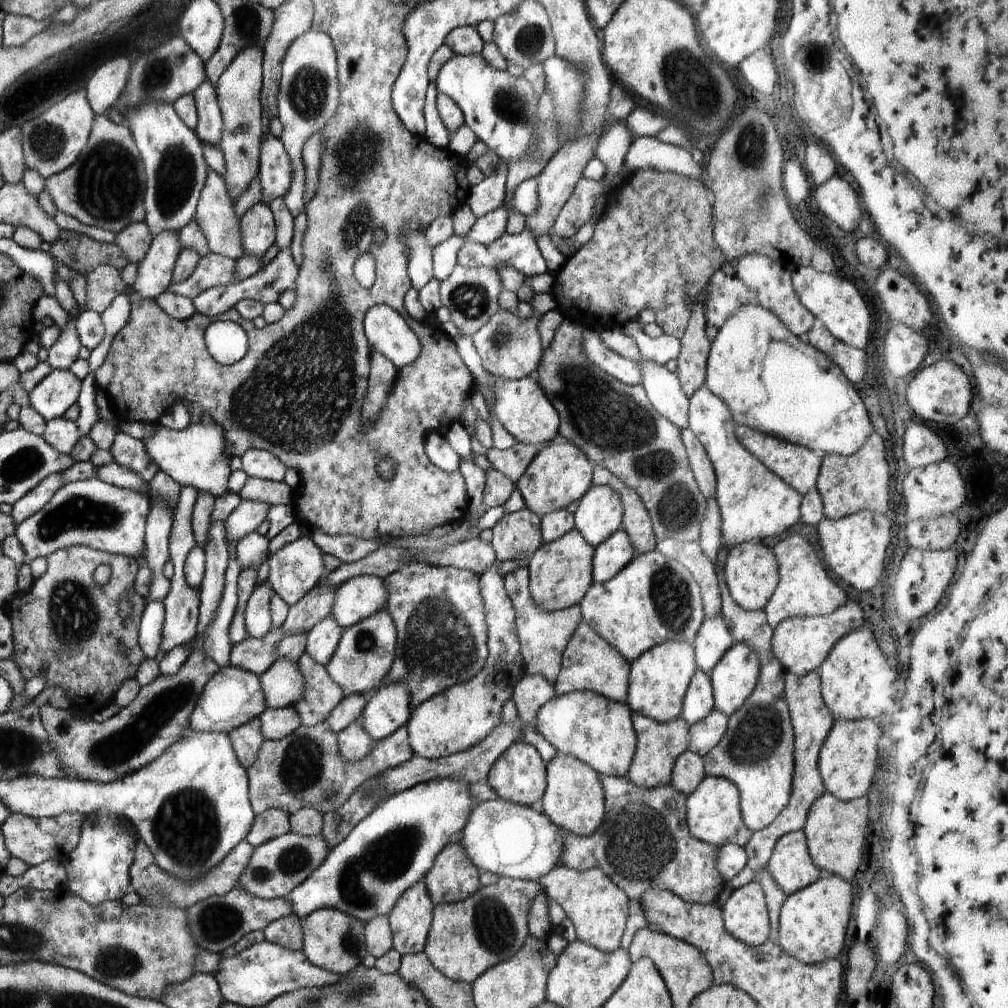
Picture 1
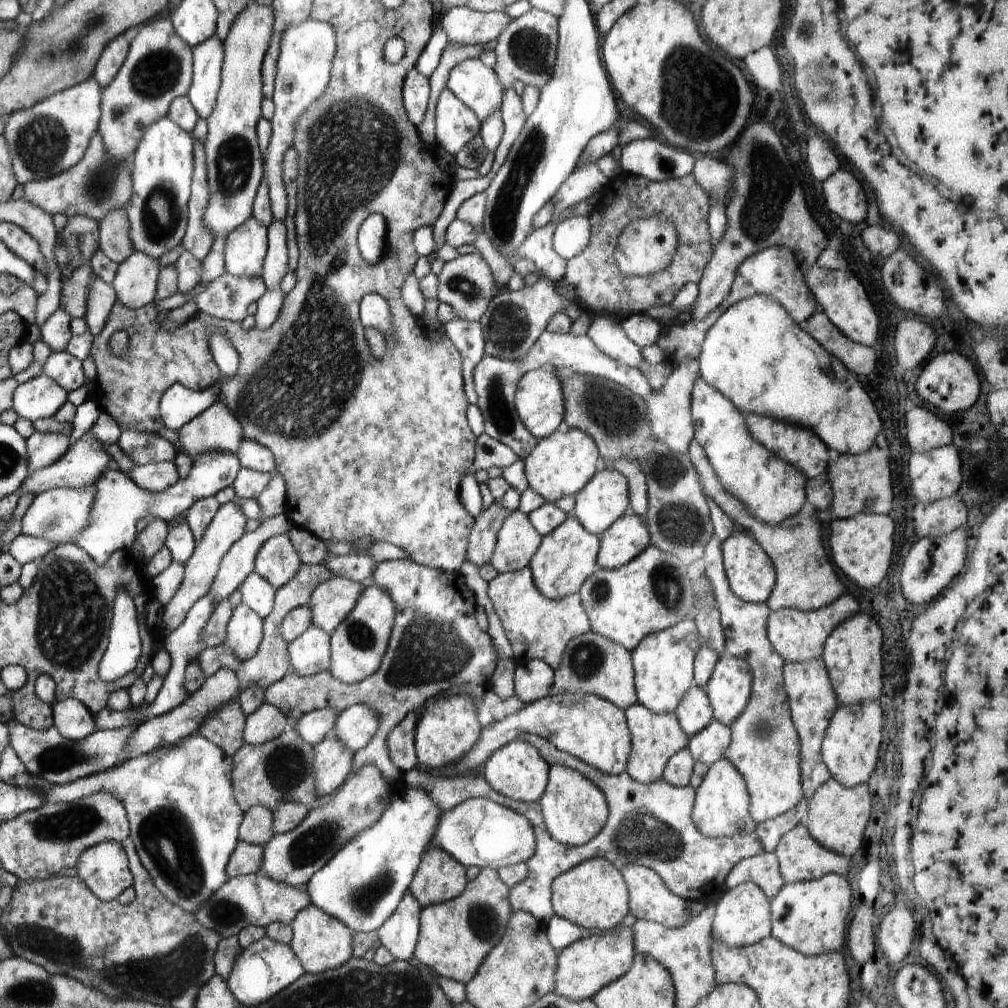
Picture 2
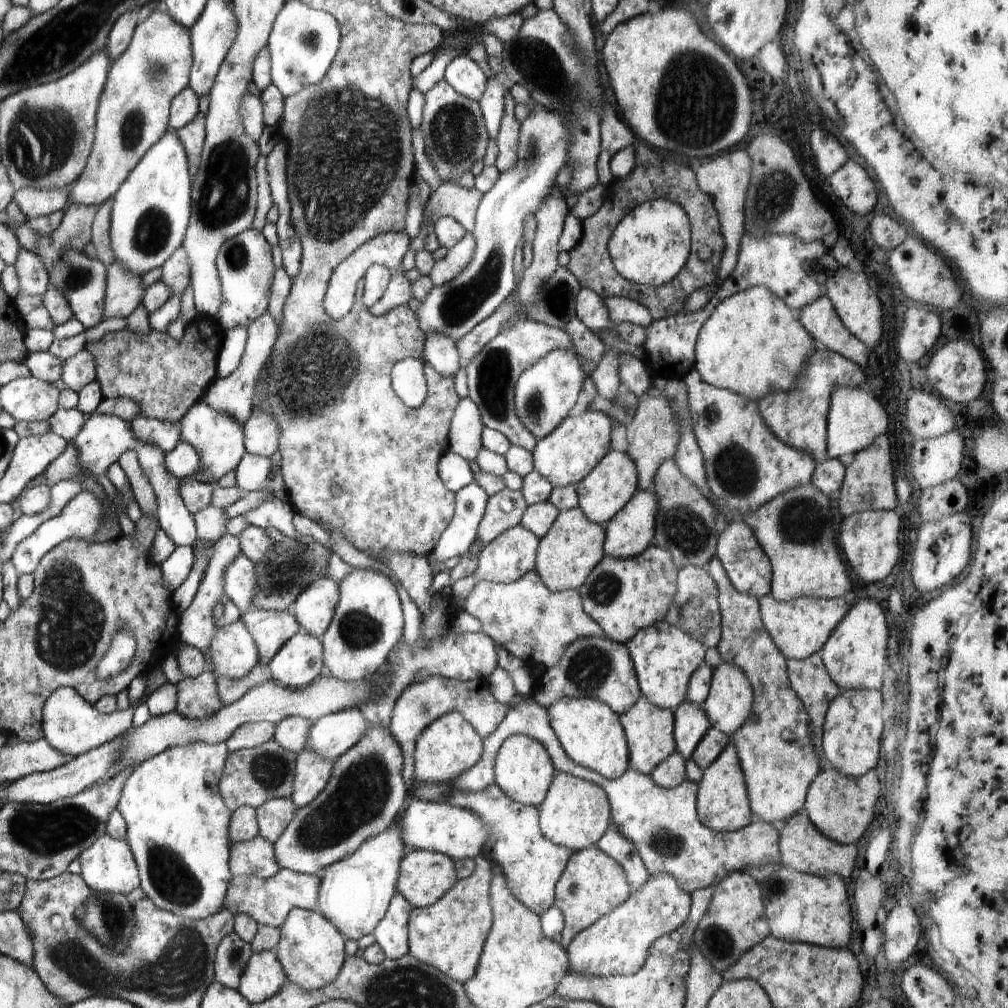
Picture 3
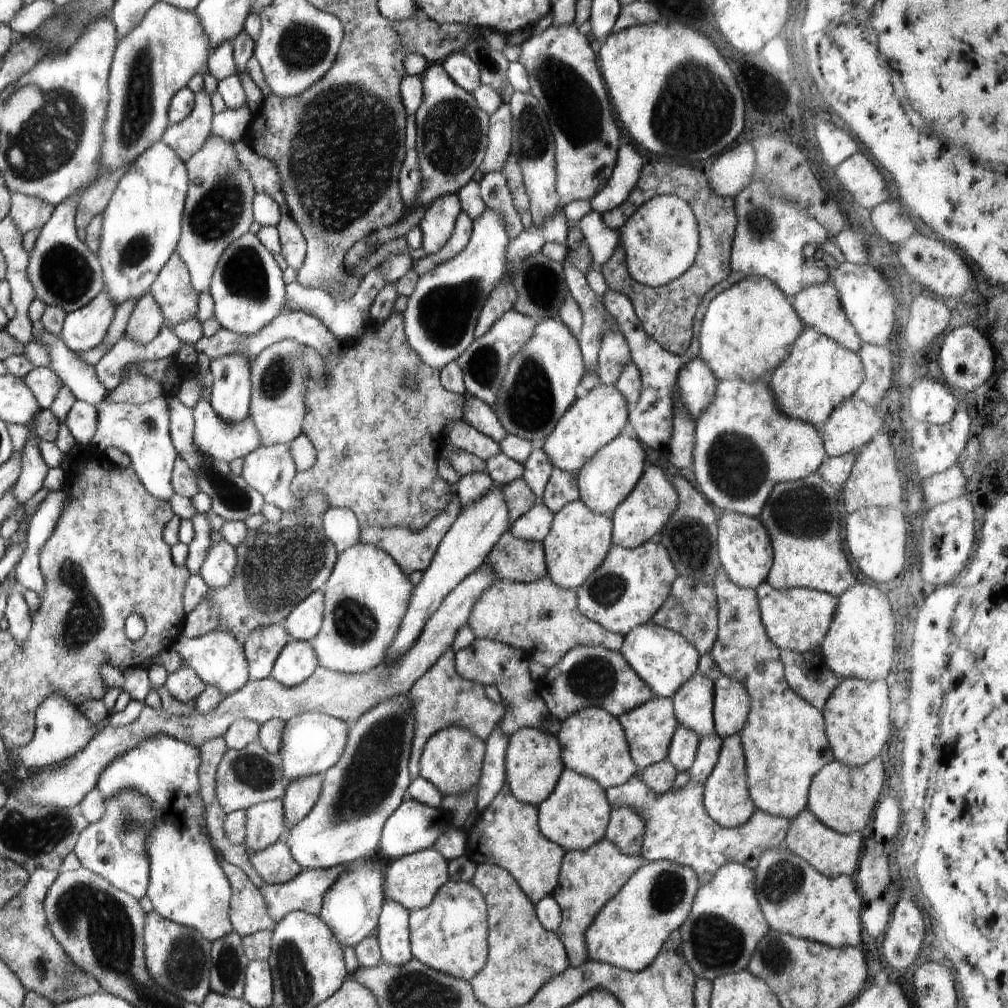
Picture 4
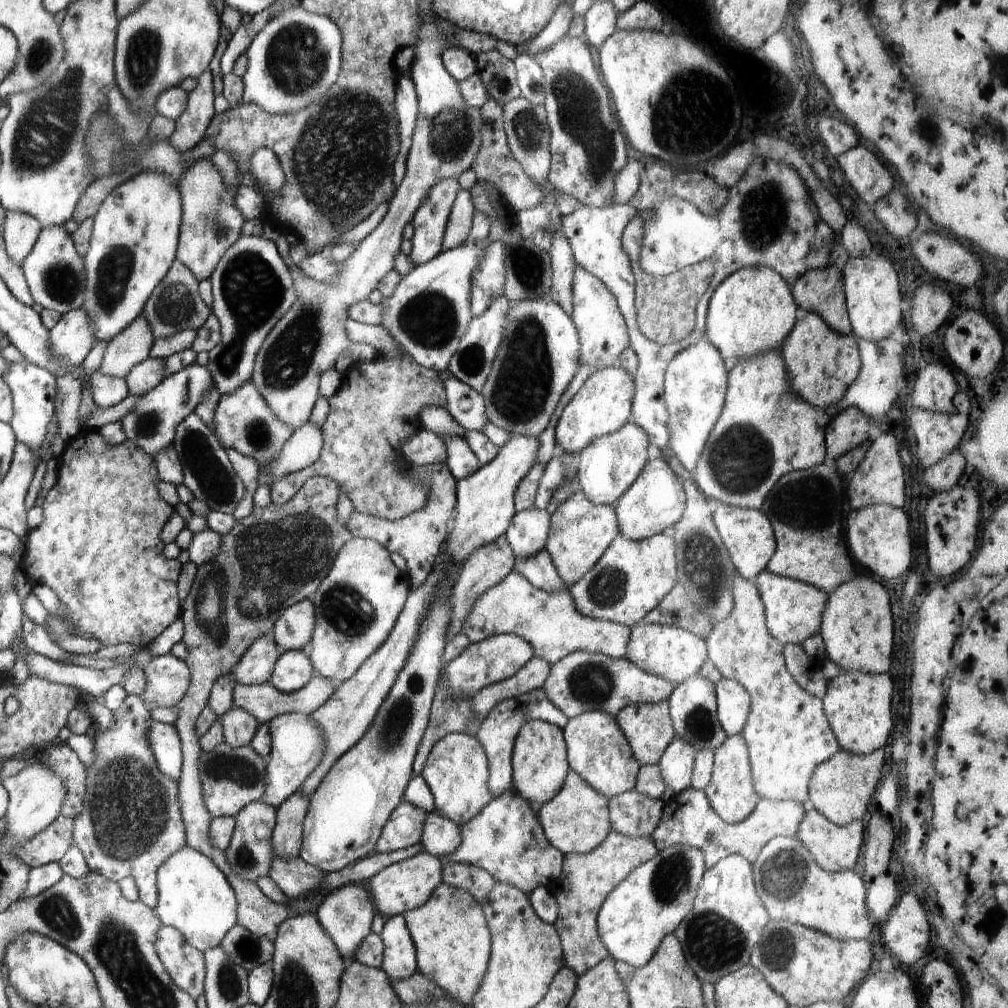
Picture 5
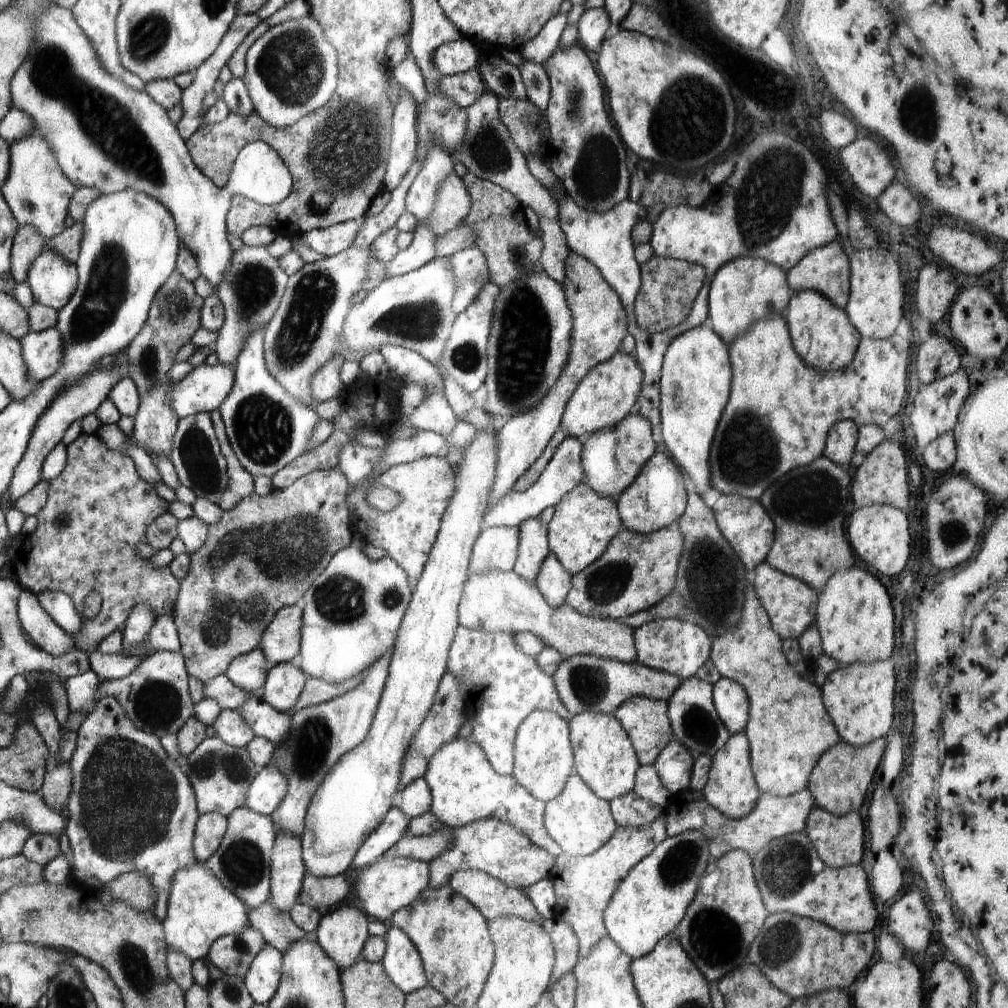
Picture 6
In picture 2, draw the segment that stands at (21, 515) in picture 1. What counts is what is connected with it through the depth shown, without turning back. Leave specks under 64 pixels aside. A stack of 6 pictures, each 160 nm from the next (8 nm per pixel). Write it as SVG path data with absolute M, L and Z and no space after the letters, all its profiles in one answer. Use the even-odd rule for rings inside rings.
M88 432L72 443L60 460L36 471L35 481L66 488L94 485L99 474L108 469L110 456L103 448L93 433Z

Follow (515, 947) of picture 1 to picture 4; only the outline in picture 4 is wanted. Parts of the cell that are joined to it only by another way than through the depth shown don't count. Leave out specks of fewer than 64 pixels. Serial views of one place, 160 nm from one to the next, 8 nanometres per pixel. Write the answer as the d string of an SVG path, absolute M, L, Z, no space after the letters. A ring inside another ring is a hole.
M472 881L445 882L426 908L409 911L409 937L413 957L438 972L469 981L484 968L487 961L487 918L487 906L483 894Z

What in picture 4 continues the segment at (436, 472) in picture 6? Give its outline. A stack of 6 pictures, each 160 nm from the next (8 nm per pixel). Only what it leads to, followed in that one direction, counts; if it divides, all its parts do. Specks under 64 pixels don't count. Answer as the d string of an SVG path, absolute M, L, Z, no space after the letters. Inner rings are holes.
M457 494L453 496L453 499L448 503L446 510L439 514L438 517L433 518L425 529L421 531L413 531L412 529L405 529L402 527L386 527L385 529L380 527L370 527L367 529L361 529L360 540L365 545L378 546L378 548L386 551L396 564L400 567L400 570L409 577L412 572L424 572L431 563L434 553L440 544L442 538L461 511L461 504L459 503L459 497Z

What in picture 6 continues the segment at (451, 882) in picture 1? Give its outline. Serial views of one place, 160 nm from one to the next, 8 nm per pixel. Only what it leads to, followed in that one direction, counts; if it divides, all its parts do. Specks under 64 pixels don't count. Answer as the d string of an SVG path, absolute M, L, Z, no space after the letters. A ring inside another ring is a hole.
M401 857L385 859L364 867L354 884L359 898L360 908L371 920L389 922L391 916L401 908L408 906L430 882L430 862Z

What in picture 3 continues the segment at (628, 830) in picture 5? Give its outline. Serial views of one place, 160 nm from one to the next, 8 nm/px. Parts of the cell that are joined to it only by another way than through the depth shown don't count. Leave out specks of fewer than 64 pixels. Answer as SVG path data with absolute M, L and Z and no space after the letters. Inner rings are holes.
M612 824L598 840L596 846L620 864L632 893L639 891L644 886L649 874L641 856L635 850L634 845L618 833Z

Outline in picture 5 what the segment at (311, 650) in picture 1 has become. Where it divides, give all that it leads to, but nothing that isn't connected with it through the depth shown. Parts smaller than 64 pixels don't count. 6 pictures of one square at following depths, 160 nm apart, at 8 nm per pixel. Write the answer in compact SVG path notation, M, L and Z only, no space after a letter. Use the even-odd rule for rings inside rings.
M284 651L275 662L269 684L279 691L291 693L300 690L316 675L305 651Z

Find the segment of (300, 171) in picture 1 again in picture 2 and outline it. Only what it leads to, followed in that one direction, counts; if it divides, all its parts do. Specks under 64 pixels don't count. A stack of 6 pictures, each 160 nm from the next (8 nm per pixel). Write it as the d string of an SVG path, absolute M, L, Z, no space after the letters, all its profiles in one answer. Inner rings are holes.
M306 19L303 23L292 25L283 32L280 41L280 50L277 58L277 69L275 74L275 87L271 96L274 102L274 112L270 120L271 139L270 144L264 156L263 167L264 174L269 184L269 197L271 209L273 212L273 220L282 222L287 215L287 186L283 177L283 158L285 152L293 146L293 138L295 135L295 125L298 119L306 112L306 109L316 100L319 99L331 77L331 64L336 52L335 32L330 24L314 20Z

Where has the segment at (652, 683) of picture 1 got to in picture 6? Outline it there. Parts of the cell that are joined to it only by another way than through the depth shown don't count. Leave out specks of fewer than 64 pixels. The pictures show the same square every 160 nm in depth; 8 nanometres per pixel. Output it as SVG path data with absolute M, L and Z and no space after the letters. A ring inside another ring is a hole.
M676 617L656 619L640 625L634 631L637 661L654 670L666 671L680 678L694 677L698 669L709 659L711 638L693 622Z

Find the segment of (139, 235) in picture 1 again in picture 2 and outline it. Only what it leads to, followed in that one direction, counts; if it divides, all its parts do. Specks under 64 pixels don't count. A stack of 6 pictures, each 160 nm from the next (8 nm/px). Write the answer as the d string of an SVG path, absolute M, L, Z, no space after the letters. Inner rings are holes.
M124 209L110 212L99 222L99 249L120 264L135 250L130 238L129 220Z

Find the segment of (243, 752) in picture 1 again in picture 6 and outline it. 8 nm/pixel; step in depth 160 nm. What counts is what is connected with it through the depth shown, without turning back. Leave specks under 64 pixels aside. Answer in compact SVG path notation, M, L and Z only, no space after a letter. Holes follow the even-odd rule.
M158 651L148 655L128 676L101 681L96 690L96 701L108 696L116 698L138 730L154 734L158 739L166 734L177 735L190 715L194 715L195 708L185 662L181 651Z

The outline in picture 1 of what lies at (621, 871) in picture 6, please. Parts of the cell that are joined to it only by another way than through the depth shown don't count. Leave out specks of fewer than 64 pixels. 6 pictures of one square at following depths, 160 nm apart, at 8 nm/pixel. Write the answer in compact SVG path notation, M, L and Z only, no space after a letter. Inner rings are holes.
M564 866L554 867L548 874L537 879L548 899L555 900L574 923L577 940L602 952L614 953L627 926L630 900L598 867L577 871Z

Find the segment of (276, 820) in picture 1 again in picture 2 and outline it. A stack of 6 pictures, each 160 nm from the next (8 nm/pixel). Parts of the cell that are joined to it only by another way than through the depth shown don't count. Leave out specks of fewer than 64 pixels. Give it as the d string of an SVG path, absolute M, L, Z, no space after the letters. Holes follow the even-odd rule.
M263 806L247 807L239 826L240 840L264 846L275 834L271 810Z

